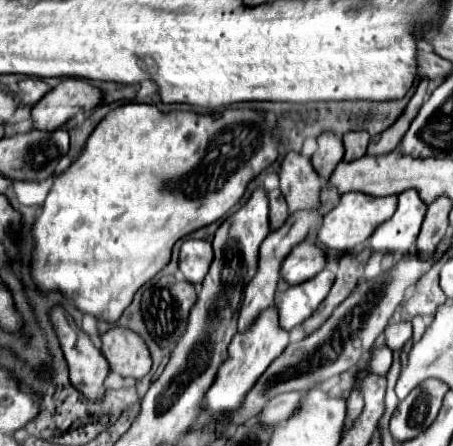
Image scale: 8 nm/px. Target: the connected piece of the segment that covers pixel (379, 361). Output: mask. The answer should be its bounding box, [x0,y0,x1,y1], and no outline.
[369,346,393,376]

